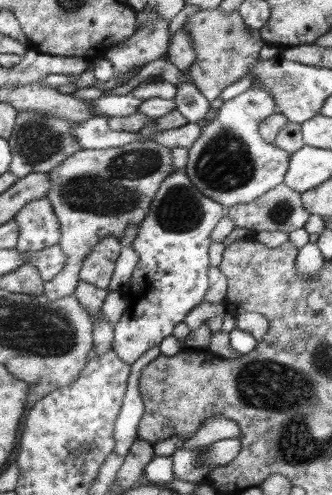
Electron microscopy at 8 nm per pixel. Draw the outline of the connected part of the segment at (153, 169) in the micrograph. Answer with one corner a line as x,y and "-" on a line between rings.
151,140
133,141
119,148
81,149
51,169
48,172
50,188
47,191
47,198
51,201
52,209
57,215
61,227
61,238
58,243
67,255
67,264
57,276
43,281
43,294
49,300
74,294
80,280
79,271
83,259
89,254
89,251
105,235
115,235
117,239
121,240
127,225
141,225
163,180
175,170
171,149

